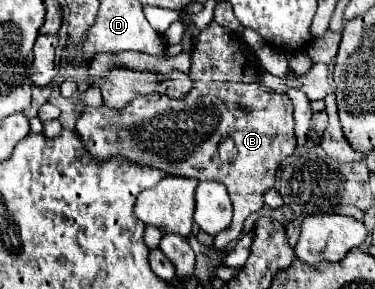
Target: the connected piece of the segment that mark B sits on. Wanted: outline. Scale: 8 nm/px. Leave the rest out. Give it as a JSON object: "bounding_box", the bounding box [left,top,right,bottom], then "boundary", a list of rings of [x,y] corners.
{"bounding_box":[75,19,295,249],"boundary":[[[213,19],[211,25],[207,25],[207,29],[199,33],[195,49],[191,53],[189,75],[203,79],[193,81],[191,91],[183,99],[175,101],[159,93],[151,93],[149,97],[135,97],[123,109],[109,109],[107,105],[85,107],[77,117],[75,131],[95,161],[123,157],[141,167],[161,169],[167,175],[191,177],[197,181],[213,179],[227,185],[235,213],[229,229],[223,229],[213,243],[217,249],[225,249],[229,241],[241,235],[243,221],[263,207],[263,193],[275,185],[279,165],[295,151],[293,105],[285,93],[265,89],[265,85],[261,85],[259,81],[259,71],[261,65],[257,57],[249,51],[241,37],[221,27]]]}

